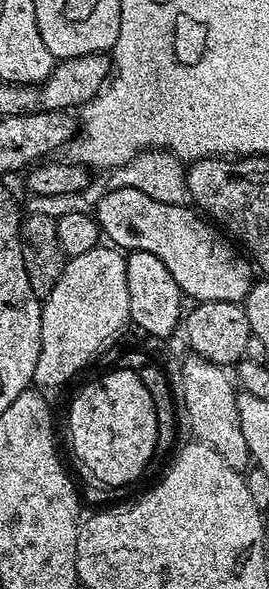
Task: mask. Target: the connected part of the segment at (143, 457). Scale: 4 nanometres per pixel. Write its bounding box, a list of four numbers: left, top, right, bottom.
[69,367,157,488]

